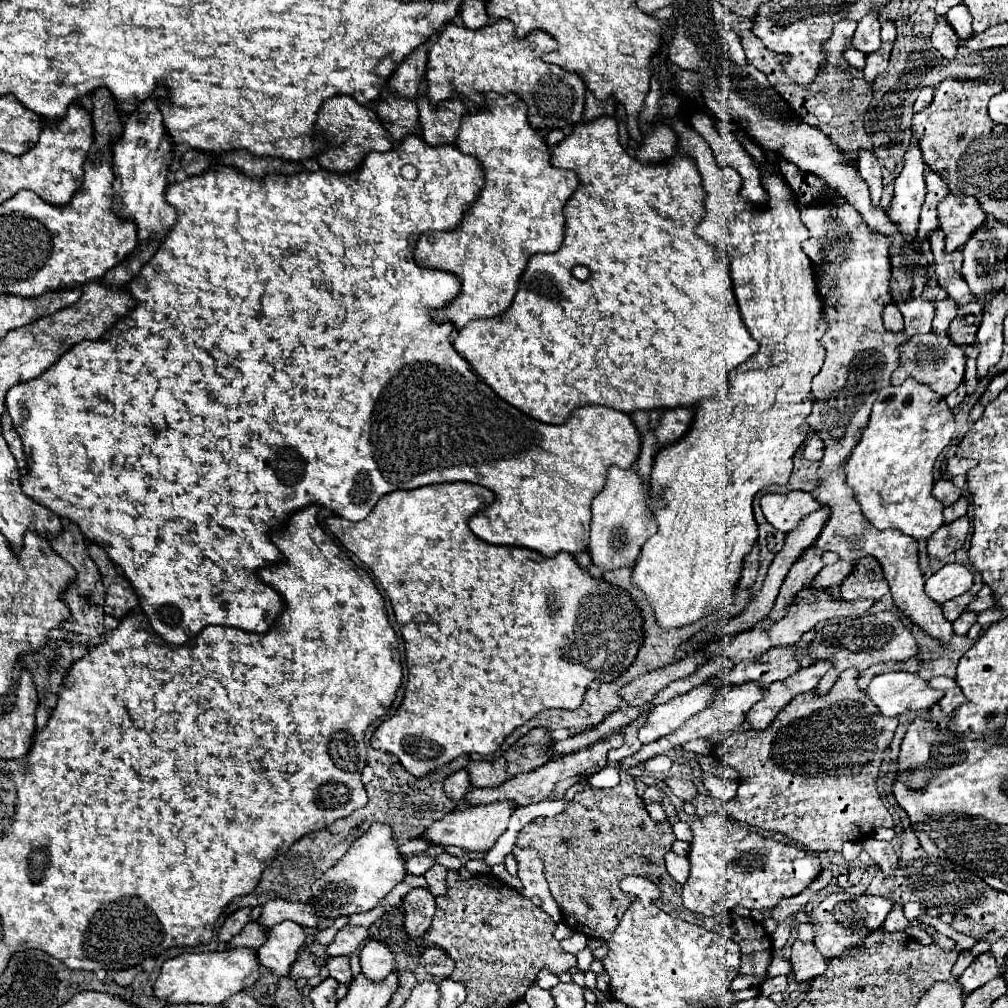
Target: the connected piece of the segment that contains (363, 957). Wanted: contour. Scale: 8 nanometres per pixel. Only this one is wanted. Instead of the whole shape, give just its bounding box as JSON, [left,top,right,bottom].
[358,939,396,983]

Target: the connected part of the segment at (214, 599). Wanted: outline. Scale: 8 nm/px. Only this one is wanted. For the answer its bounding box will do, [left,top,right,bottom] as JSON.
[6,133,640,645]

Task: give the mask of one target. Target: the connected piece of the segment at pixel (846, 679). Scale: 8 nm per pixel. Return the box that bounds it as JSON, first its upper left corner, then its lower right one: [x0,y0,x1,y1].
[712,669,898,853]

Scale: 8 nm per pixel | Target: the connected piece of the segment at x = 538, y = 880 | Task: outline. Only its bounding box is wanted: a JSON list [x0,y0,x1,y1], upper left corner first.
[512,847,562,923]

